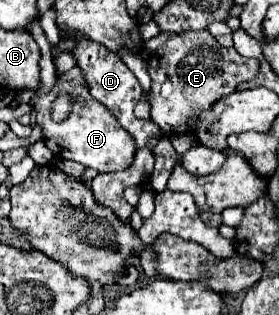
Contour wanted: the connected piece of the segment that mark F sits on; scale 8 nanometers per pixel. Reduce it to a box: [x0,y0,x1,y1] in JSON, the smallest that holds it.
[32,67,134,173]

